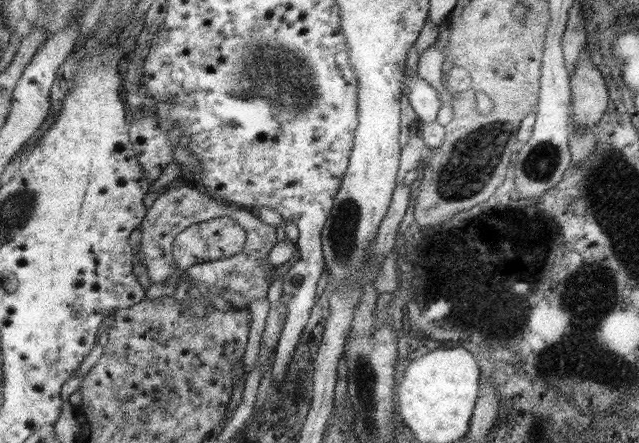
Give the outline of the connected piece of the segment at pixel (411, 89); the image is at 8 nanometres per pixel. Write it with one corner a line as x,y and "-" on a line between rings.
405,67
401,79
401,93
406,94
409,104
421,123
435,121
440,105
440,100
437,99
438,92
417,74
407,76

